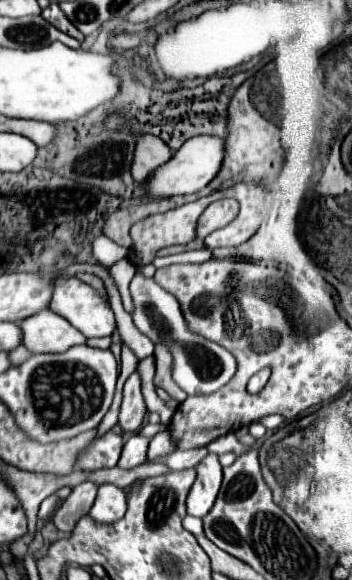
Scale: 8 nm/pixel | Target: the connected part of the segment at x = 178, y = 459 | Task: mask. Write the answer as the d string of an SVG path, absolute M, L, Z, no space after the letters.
M199 448L199 450L183 450L183 452L173 452L171 456L167 456L165 464L173 470L185 470L185 468L195 468L195 464L207 456L209 450L207 448Z

